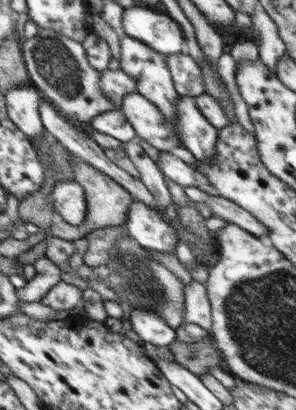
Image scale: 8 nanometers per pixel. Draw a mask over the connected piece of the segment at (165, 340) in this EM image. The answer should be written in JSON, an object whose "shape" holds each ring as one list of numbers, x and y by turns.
{"shape":[[132,307,131,316,127,322,143,341,155,344,160,348,168,348,175,342,176,333,155,310,142,310]]}

